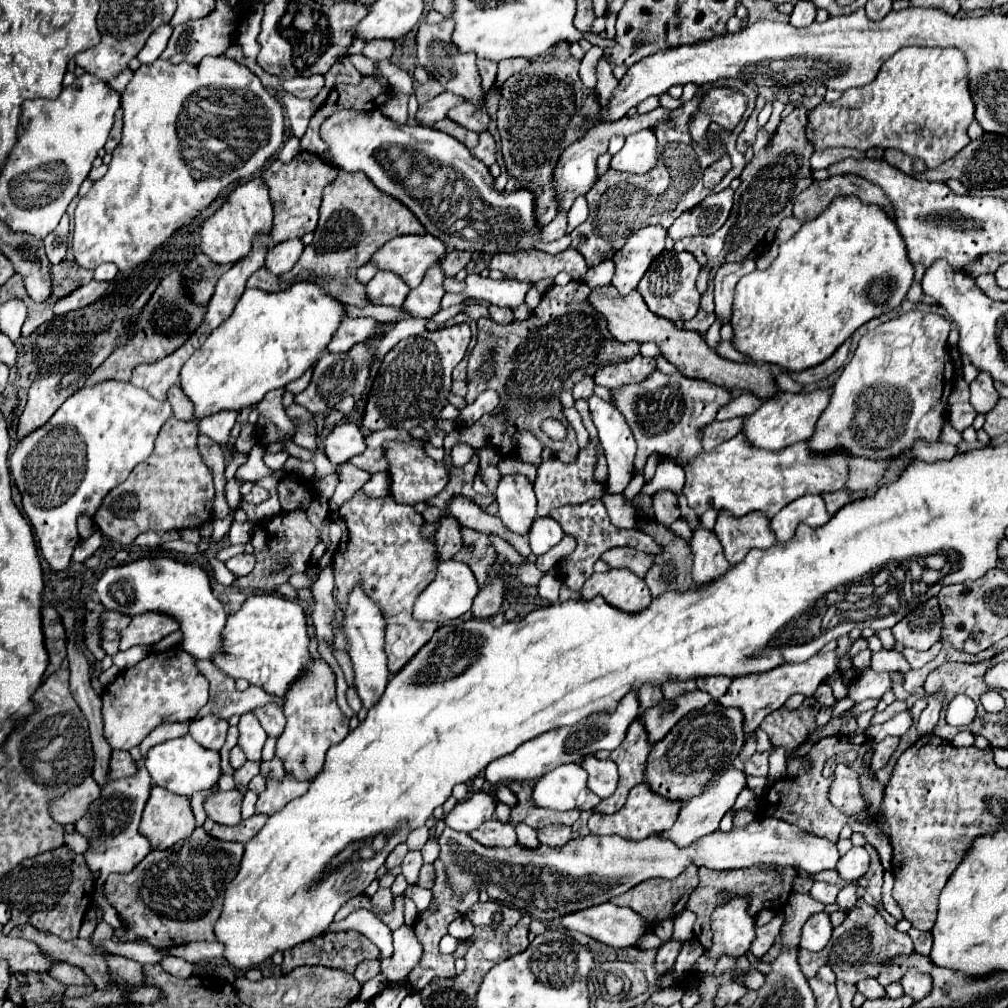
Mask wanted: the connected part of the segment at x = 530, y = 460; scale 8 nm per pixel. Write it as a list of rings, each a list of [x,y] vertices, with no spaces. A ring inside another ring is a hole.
[[[522,433],[518,439],[518,459],[528,465],[538,467],[542,463],[540,453],[542,453],[542,443],[534,435]]]

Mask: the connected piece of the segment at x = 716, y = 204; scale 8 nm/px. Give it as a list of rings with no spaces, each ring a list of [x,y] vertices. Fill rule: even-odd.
[[[724,189],[720,193],[708,195],[700,205],[682,213],[668,229],[668,235],[674,241],[678,241],[678,239],[684,239],[690,235],[716,233],[724,225],[724,221],[728,219],[728,213],[732,209],[732,201],[734,201],[732,189]]]

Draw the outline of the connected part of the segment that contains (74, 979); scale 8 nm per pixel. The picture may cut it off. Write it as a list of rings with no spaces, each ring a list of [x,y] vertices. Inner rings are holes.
[[[62,961],[60,963],[54,963],[48,973],[50,973],[50,977],[58,979],[64,985],[92,985],[92,981],[84,973],[84,969],[74,967],[70,963],[62,963]]]

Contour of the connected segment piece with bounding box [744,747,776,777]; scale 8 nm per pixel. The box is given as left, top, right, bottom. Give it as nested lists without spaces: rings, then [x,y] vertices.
[[[773,747],[769,752],[756,752],[752,755],[752,759],[748,759],[744,763],[744,771],[746,775],[758,775],[758,777],[766,777],[768,775],[769,756],[776,748]]]

